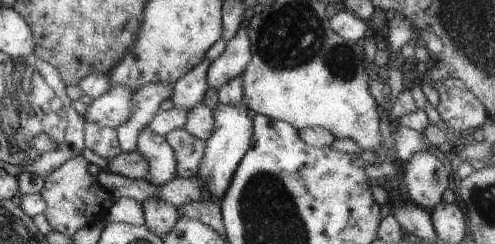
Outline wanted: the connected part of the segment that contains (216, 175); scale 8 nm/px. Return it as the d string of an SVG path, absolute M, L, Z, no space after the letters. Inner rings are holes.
M219 102L213 110L213 115L214 129L212 135L205 140L206 151L196 175L196 179L204 185L204 191L208 193L206 199L200 199L201 202L224 201L224 193L228 191L240 161L253 143L252 115L248 109L242 107L242 104L222 105Z

